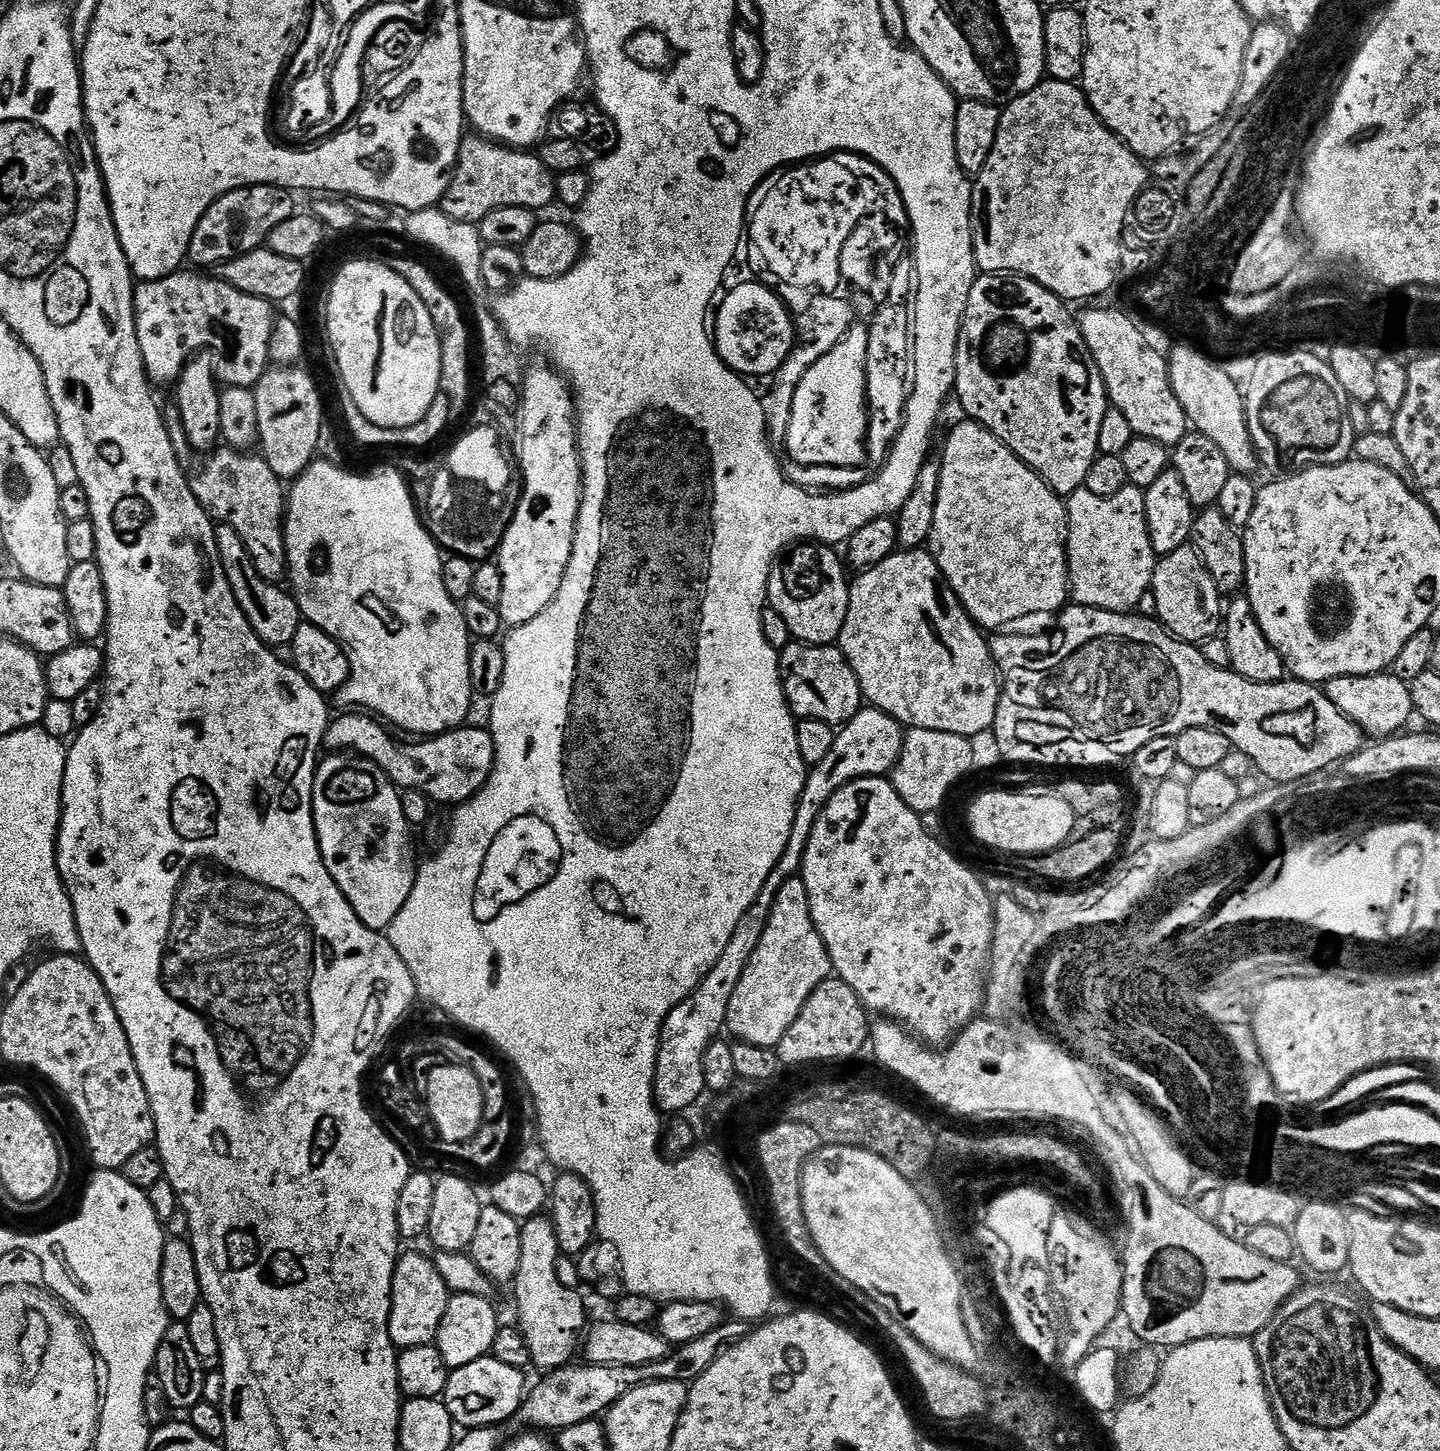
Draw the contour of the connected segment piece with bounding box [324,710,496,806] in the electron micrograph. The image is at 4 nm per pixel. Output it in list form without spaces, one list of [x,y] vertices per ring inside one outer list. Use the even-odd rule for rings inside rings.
[[[348,710],[343,714],[345,716],[340,716],[337,720],[335,717],[329,723],[328,732],[324,735],[324,748],[336,754],[365,756],[367,760],[379,766],[395,782],[397,788],[422,790],[432,799],[433,805],[452,804],[451,806],[459,806],[465,804],[467,800],[474,798],[484,789],[496,766],[496,746],[492,733],[487,727],[468,728],[469,726],[461,726],[452,728],[449,732],[443,732],[440,736],[420,738],[412,742],[416,744],[403,744],[402,741],[395,740],[391,736],[393,733],[375,715],[365,714],[360,710]]]

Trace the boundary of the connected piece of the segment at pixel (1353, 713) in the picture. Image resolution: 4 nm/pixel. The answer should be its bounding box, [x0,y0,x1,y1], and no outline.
[1322,674,1414,738]

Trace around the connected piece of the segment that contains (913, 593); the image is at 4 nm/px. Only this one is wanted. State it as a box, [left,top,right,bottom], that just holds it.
[838,550,1002,738]

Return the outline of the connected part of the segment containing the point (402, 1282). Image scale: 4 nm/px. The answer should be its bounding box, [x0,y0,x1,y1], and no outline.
[388,1251,450,1349]

